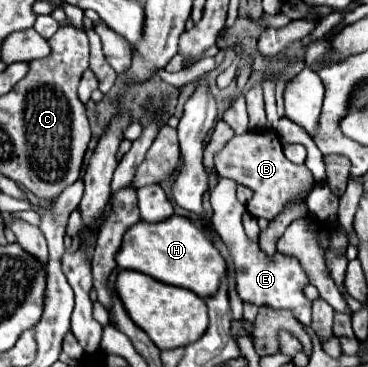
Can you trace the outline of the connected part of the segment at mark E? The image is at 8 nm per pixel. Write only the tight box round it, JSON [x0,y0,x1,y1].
[211,177,311,325]

